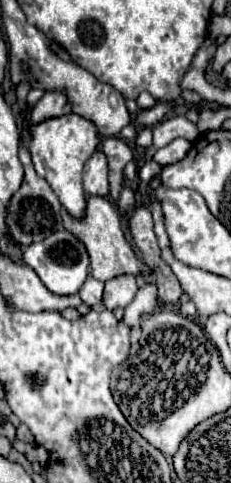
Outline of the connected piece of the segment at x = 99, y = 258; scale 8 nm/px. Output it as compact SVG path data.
M87 196L87 208L85 208L85 216L83 218L73 218L65 208L61 210L63 216L63 226L65 230L69 230L71 234L75 234L87 248L89 258L91 258L91 276L99 278L99 280L109 280L117 274L139 274L141 270L147 272L147 266L143 266L143 262L139 262L131 250L131 246L127 244L123 230L121 230L121 222L119 222L119 212L117 206L111 204L107 198L103 196Z

